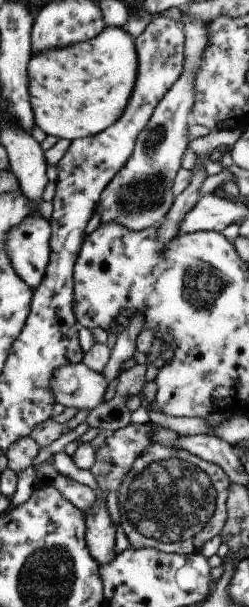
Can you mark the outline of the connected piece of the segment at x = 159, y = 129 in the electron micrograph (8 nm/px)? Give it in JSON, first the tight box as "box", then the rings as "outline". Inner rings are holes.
{"box":[97,16,207,231],"outline":[[[183,16],[180,26],[185,35],[181,75],[157,103],[157,109],[147,127],[141,131],[135,151],[125,167],[101,194],[97,208],[101,223],[121,223],[133,231],[143,231],[157,226],[167,215],[172,200],[175,199],[172,183],[180,169],[179,164],[187,149],[187,142],[191,140],[187,135],[187,127],[191,123],[194,103],[193,81],[203,49],[207,45],[207,24],[199,25],[193,17]]]}

